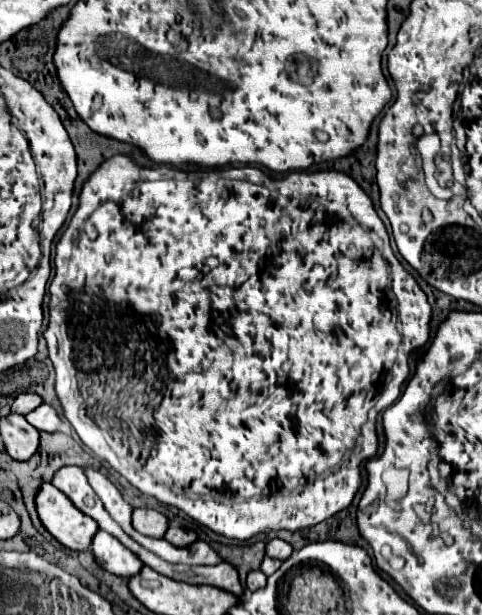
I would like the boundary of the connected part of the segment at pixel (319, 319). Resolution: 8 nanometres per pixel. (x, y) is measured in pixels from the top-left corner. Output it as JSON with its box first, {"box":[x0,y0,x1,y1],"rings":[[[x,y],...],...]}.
{"box":[43,156,431,540],"rings":[[[127,156],[105,160],[85,182],[79,196],[79,208],[57,244],[55,278],[49,286],[51,318],[43,336],[55,366],[55,390],[63,404],[65,418],[87,448],[99,458],[105,458],[115,472],[125,476],[143,494],[183,510],[199,524],[227,538],[247,540],[267,530],[301,530],[331,518],[353,502],[361,484],[359,464],[377,452],[377,416],[398,400],[401,384],[409,374],[407,358],[429,338],[431,306],[427,296],[389,248],[387,254],[381,254],[381,246],[385,246],[381,240],[385,238],[385,226],[377,216],[371,198],[351,176],[336,170],[292,171],[281,180],[273,180],[255,168],[177,172],[169,168],[139,168]]]}

